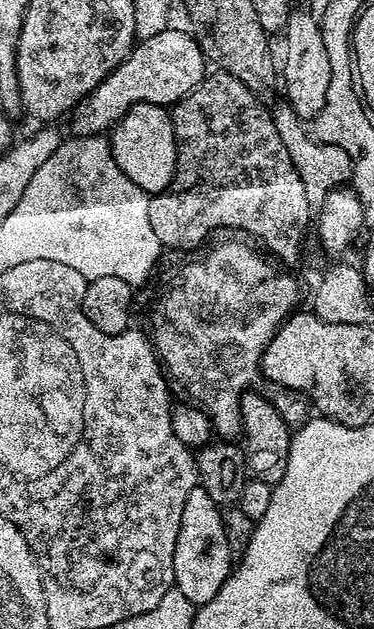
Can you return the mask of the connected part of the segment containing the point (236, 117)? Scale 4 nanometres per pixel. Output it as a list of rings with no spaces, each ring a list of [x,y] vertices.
[[[221,71],[207,72],[202,78],[201,83],[192,91],[188,91],[188,95],[184,95],[172,107],[172,120],[174,122],[174,142],[176,143],[176,163],[174,164],[174,178],[172,183],[163,193],[155,193],[150,197],[150,215],[152,228],[156,231],[159,243],[166,249],[180,248],[183,251],[194,249],[209,233],[214,233],[217,229],[243,229],[246,233],[251,233],[254,237],[259,237],[280,260],[286,265],[294,265],[298,261],[298,256],[302,253],[302,240],[306,237],[306,227],[311,226],[312,210],[308,205],[307,192],[304,191],[304,183],[298,174],[296,167],[289,158],[280,141],[279,132],[276,131],[276,124],[273,123],[273,115],[269,108],[265,105],[263,98],[257,97],[248,87],[244,87],[244,83],[240,83],[240,79],[236,79],[232,75]]]

